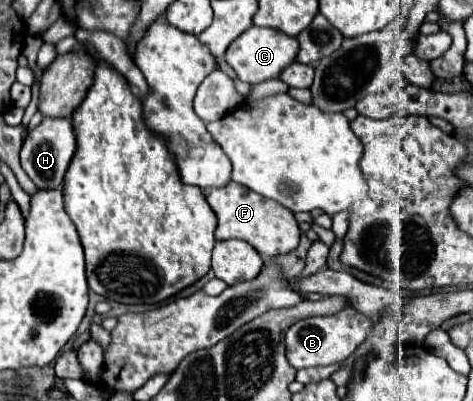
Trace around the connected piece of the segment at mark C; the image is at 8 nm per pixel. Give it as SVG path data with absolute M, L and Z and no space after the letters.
M251 26L247 32L243 32L225 52L227 64L237 72L239 80L249 82L249 84L259 84L271 78L277 78L285 66L295 62L299 50L299 42L293 36L283 34L281 30L275 28L261 28L261 26Z

